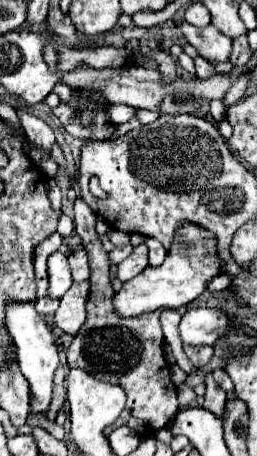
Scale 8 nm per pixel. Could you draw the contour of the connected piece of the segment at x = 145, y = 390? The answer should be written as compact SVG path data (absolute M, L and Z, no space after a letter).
M77 199L73 205L75 213L75 231L83 241L83 249L87 251L89 257L89 267L91 267L91 289L87 297L87 319L79 333L73 337L73 343L67 347L67 365L71 369L85 369L89 371L95 379L107 381L113 385L123 387L127 393L127 405L119 419L105 431L107 435L115 431L117 427L129 427L133 429L139 437L149 437L155 435L159 429L169 427L171 419L179 411L177 403L177 387L171 381L169 375L169 363L165 359L165 337L159 325L159 313L147 313L131 319L123 319L115 313L111 307L111 295L113 287L109 283L109 261L107 261L107 251L103 249L99 235L95 231L95 219L97 215L91 211L83 199Z

